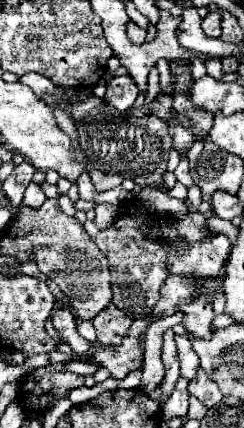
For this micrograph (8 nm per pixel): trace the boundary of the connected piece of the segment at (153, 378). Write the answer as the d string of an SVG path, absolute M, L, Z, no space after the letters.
M172 313L168 317L162 317L160 321L154 321L146 331L146 343L144 343L144 371L142 371L142 391L148 395L150 391L158 389L160 381L164 379L164 363L162 363L162 335L178 325L182 321L182 313Z

